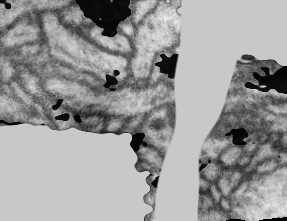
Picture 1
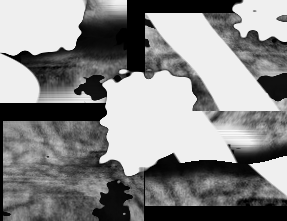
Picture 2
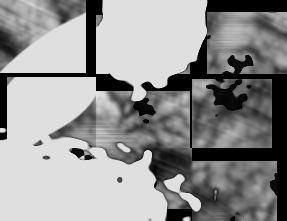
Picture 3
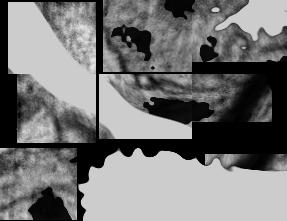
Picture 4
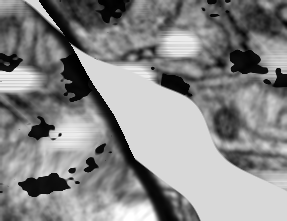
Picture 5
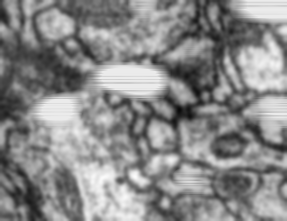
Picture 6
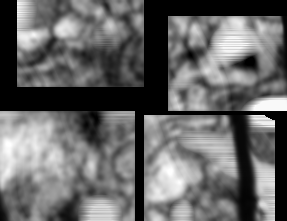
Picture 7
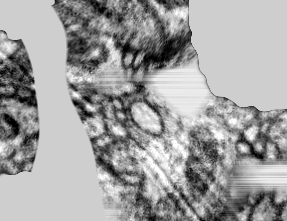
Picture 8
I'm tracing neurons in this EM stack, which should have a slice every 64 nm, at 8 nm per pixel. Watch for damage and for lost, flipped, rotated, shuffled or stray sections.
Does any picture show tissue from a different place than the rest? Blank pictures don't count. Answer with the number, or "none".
none

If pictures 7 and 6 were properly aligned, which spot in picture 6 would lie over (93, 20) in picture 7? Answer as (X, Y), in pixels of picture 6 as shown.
(32, 13)

